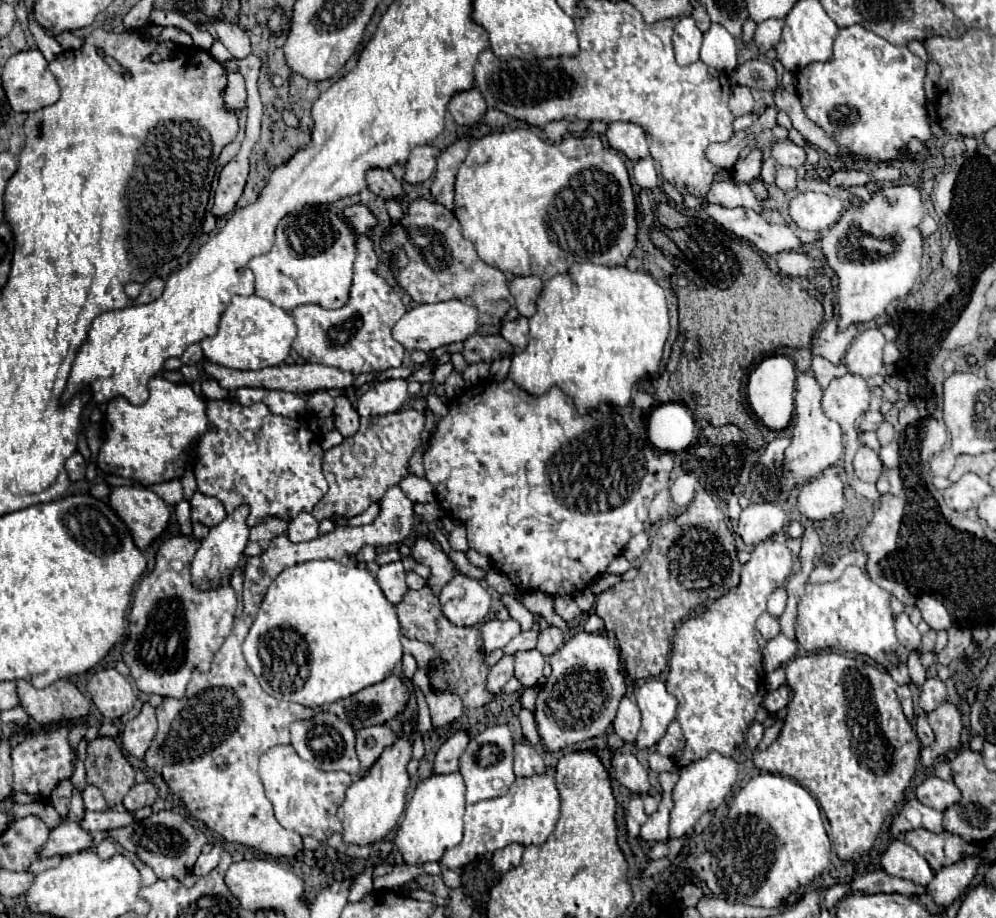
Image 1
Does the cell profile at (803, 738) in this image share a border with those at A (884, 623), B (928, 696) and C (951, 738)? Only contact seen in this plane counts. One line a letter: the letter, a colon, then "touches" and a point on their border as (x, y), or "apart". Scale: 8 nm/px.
A: touches (830, 651)
B: apart
C: touches (919, 756)

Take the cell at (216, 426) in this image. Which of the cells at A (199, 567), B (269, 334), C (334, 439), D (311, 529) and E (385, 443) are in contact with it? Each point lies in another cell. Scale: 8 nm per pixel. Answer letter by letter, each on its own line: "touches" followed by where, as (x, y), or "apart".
A: touches (247, 515)
B: apart
C: touches (319, 444)
D: touches (297, 515)
E: touches (325, 480)

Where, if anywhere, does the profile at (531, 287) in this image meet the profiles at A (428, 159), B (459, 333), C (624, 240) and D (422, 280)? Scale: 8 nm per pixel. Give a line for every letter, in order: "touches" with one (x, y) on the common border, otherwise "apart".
A: apart
B: apart
C: touches (528, 275)
D: touches (510, 292)

